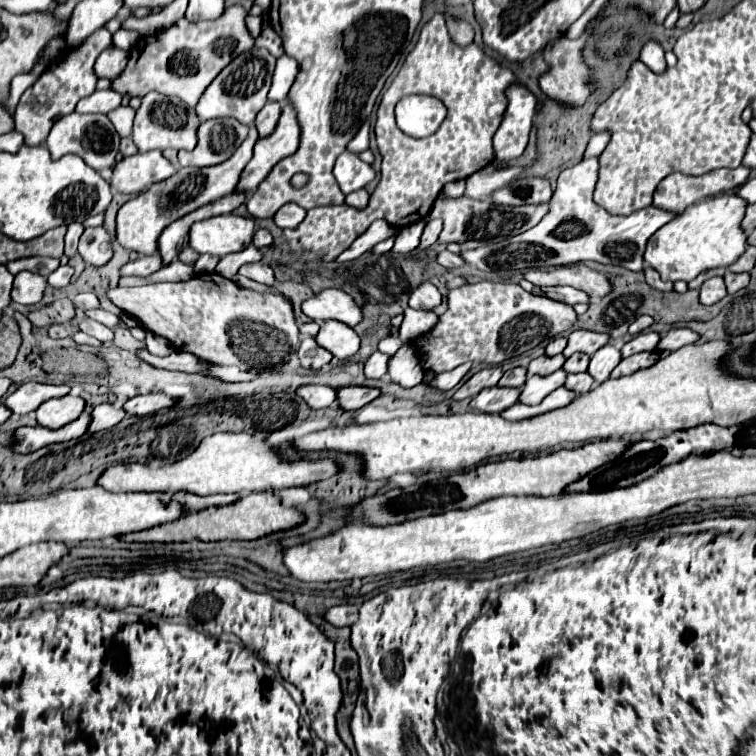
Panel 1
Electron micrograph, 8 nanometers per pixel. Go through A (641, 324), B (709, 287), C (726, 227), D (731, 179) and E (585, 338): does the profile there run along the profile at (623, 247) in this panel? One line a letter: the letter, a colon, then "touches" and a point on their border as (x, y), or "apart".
A: apart
B: apart
C: touches (652, 235)
D: touches (663, 208)
E: apart

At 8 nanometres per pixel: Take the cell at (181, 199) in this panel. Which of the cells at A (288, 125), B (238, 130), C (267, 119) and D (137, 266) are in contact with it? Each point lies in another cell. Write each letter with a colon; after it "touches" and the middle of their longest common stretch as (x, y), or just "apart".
A: touches (246, 164)
B: touches (223, 160)
C: touches (257, 130)
D: touches (148, 254)

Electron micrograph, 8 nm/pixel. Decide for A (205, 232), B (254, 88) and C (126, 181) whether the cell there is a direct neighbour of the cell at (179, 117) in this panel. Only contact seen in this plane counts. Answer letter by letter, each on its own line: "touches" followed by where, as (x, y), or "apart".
A: apart
B: touches (197, 114)
C: touches (151, 150)

